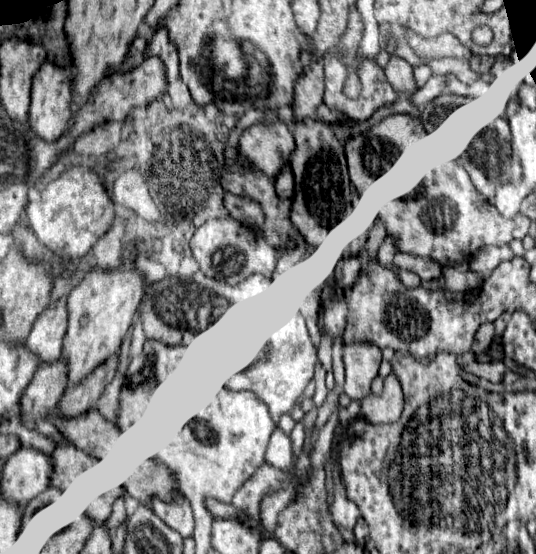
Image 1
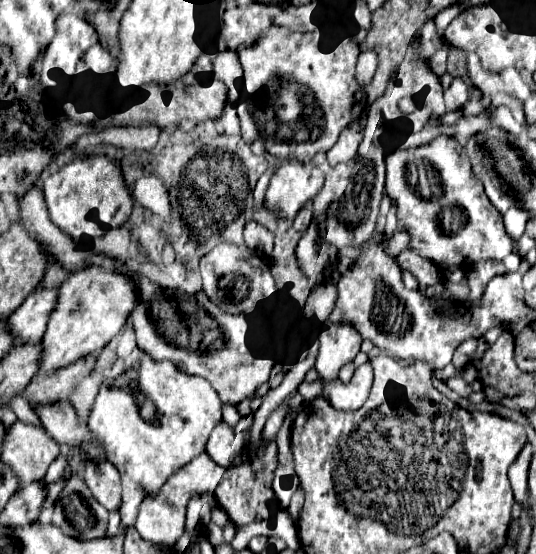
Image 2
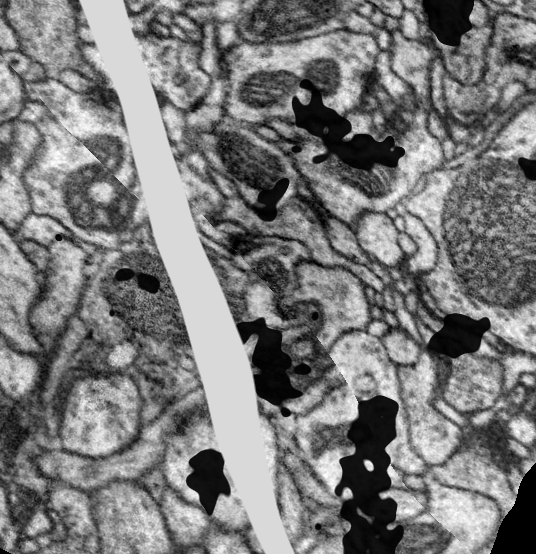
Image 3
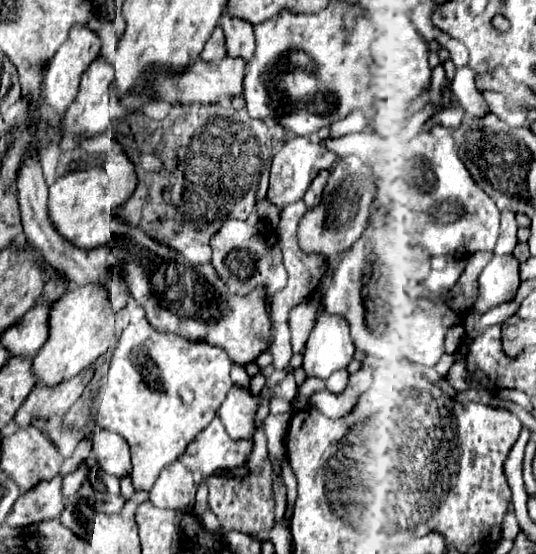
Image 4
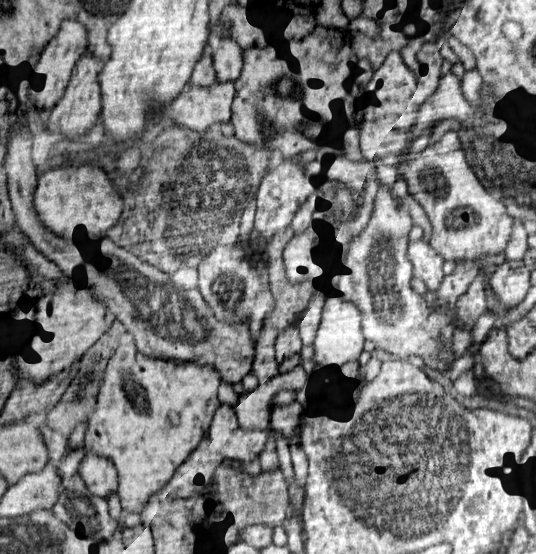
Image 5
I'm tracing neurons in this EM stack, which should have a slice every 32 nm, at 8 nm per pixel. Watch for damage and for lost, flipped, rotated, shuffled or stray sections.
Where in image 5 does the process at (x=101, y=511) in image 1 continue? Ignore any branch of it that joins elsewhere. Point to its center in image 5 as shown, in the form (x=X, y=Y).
(x=16, y=451)

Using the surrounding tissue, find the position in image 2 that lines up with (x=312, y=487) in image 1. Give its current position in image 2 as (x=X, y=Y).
(x=259, y=452)

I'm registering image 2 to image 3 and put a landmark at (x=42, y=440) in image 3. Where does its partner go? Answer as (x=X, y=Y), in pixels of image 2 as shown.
(x=40, y=159)

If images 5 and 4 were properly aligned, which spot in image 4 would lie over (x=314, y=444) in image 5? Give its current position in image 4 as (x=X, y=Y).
(x=304, y=453)

